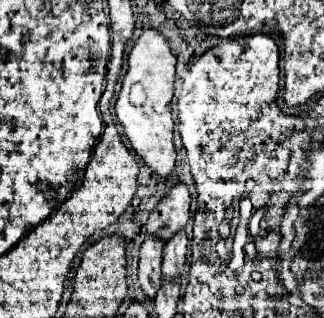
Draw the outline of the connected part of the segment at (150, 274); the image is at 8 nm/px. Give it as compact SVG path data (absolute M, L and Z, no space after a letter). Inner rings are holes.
M146 237L140 247L140 261L138 261L138 281L144 293L154 299L158 287L160 287L160 263L162 263L162 249L164 241L158 237Z

